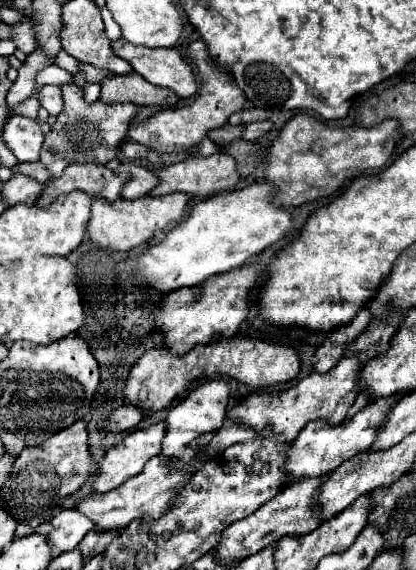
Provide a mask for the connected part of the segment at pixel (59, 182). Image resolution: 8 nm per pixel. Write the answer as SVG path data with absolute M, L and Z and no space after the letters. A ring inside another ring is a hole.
M71 164L63 170L59 178L51 178L47 182L45 194L41 194L41 198L37 200L37 206L45 208L51 202L55 202L61 194L73 192L73 190L91 192L97 198L115 202L121 198L121 188L123 188L123 178L105 166Z

